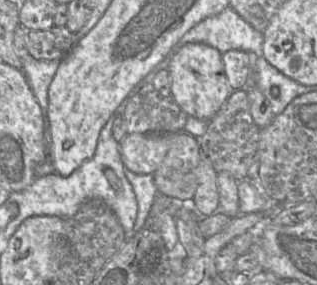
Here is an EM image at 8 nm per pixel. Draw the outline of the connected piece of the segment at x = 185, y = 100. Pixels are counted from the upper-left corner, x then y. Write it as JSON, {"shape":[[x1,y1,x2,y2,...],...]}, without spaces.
{"shape":[[187,43,176,46,167,68,170,73,171,96,188,115,209,121,233,92,225,75,222,53,204,43]]}

